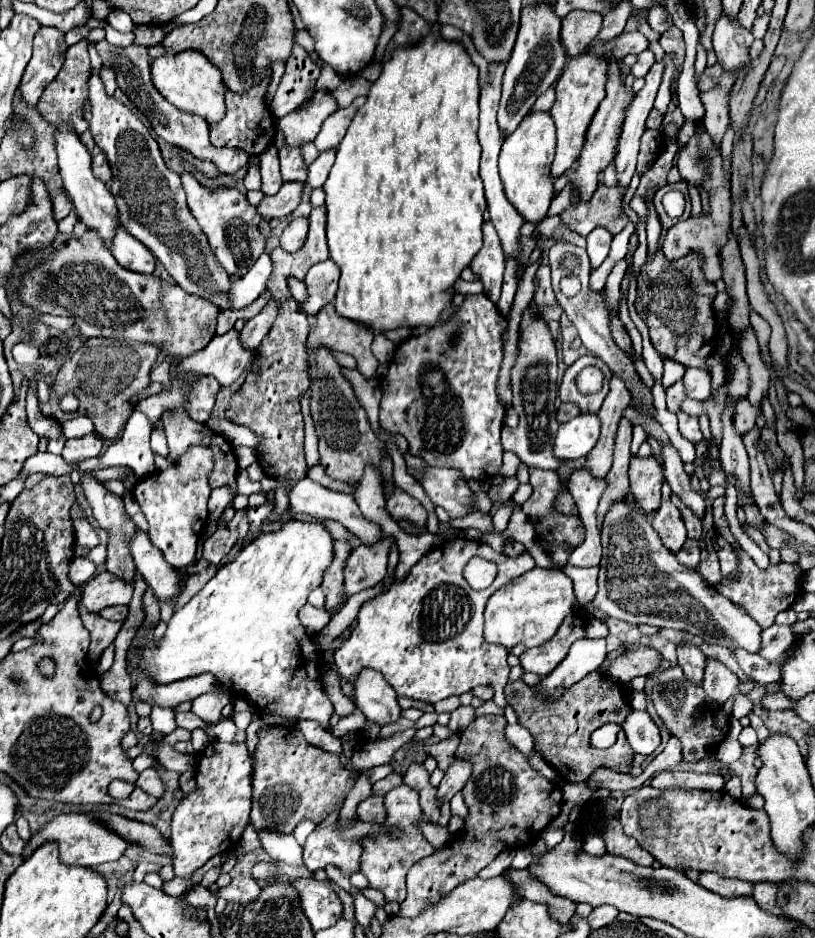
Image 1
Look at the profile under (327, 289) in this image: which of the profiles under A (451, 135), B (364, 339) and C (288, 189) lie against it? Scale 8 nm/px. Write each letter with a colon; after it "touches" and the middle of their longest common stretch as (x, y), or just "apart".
A: touches (338, 276)
B: touches (321, 308)
C: apart

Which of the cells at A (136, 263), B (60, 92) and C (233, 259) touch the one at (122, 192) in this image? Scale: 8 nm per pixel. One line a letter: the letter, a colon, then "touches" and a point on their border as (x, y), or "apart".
A: touches (140, 241)
B: touches (87, 84)
C: touches (201, 228)

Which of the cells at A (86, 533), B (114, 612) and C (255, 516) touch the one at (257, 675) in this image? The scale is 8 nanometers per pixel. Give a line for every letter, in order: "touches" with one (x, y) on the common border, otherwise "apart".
A: apart
B: apart
C: touches (256, 537)

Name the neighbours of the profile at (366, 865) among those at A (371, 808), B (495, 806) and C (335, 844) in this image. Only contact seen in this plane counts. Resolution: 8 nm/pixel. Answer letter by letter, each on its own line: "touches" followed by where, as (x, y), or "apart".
A: touches (383, 809)
B: touches (409, 869)
C: touches (360, 853)

